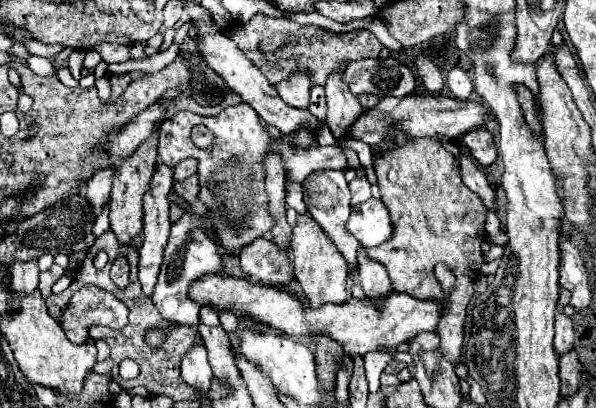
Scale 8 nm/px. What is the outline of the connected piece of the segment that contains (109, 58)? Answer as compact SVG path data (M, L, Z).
M97 43L95 47L91 49L85 49L87 51L95 51L101 55L101 61L105 63L125 63L129 61L129 49L125 45L111 45L111 43Z

